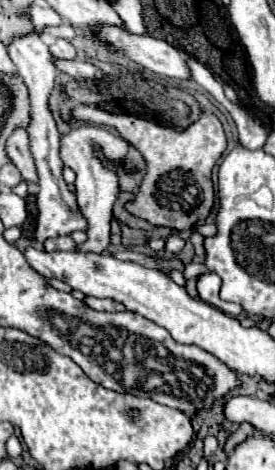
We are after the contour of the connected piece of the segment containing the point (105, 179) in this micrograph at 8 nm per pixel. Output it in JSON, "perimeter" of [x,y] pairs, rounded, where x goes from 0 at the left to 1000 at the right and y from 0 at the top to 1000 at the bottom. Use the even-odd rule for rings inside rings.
{"perimeter":[[[287,266],[287,270],[265,270],[251,283],[236,283],[222,291],[222,338],[229,338],[229,351],[236,355],[258,355],[280,372],[280,385],[273,385],[273,398],[280,398],[280,432],[287,432],[287,445],[302,453],[302,462],[324,470],[324,487],[316,487],[316,513],[302,521],[287,521],[287,534],[345,534],[345,538],[367,538],[389,530],[396,521],[396,470],[411,462],[404,445],[411,445],[411,432],[433,415],[433,372],[418,364],[396,364],[382,360],[360,338],[338,334],[338,313],[331,313],[331,300],[367,309],[382,330],[396,338],[418,338],[418,343],[447,343],[447,334],[462,330],[462,300],[440,296],[433,287],[411,287],[396,283],[389,274],[375,270],[345,270],[345,266]]]}

